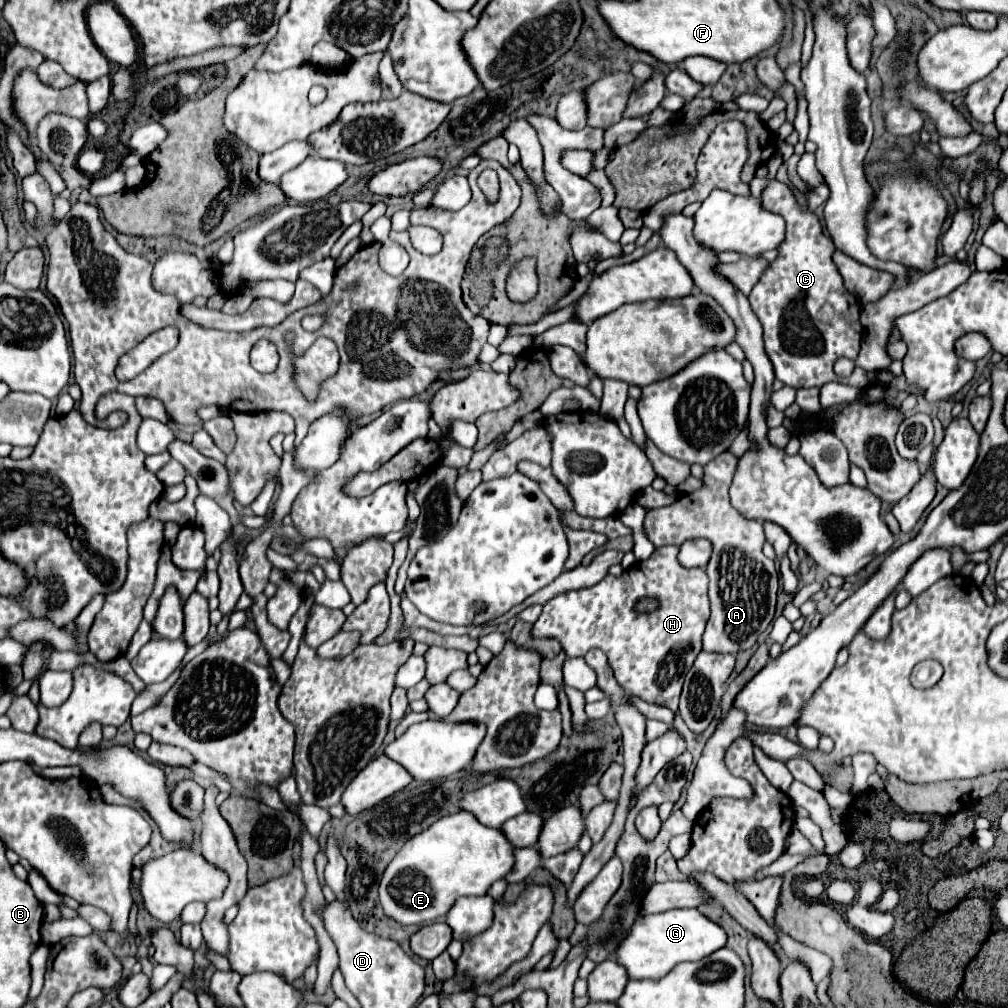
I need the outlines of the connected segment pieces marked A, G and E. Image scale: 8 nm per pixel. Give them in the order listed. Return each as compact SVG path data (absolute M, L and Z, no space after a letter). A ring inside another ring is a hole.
M727 450L703 468L703 486L689 494L681 494L677 502L647 512L643 530L655 548L667 544L683 544L691 538L707 538L713 546L707 564L711 618L703 634L703 650L735 654L751 648L759 634L771 624L775 614L779 570L775 562L765 558L763 526L757 520L741 516L729 502L729 486L737 470L737 458Z
M695 908L689 910L667 910L653 916L643 916L633 924L629 936L621 940L615 952L615 962L627 970L631 980L647 980L647 978L661 978L679 962L687 960L701 960L703 956L713 954L715 950L723 948L727 934L721 926L705 918Z
M455 812L431 824L429 828L421 830L419 834L411 836L393 862L385 868L379 880L379 902L383 906L385 916L393 918L395 922L409 926L409 924L433 924L443 922L445 914L453 906L453 902L461 896L483 896L495 880L501 880L513 868L513 846L505 840L503 832L497 828L487 828L479 824L475 816L469 812Z

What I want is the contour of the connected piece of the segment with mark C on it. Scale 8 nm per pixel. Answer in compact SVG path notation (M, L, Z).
M771 180L763 192L761 192L761 204L775 214L781 214L787 222L787 232L785 232L785 240L779 244L777 252L779 256L769 264L769 268L763 272L761 280L753 286L751 294L749 294L749 302L751 308L755 312L755 316L759 318L761 326L763 326L763 338L765 338L765 352L769 354L769 360L773 362L775 368L775 378L779 378L781 382L785 382L785 386L791 386L795 390L799 388L821 388L823 384L829 382L841 382L841 384L849 384L855 386L859 390L867 388L867 386L889 386L889 382L893 380L893 374L889 370L879 370L877 372L877 380L869 380L867 372L863 368L855 368L851 376L841 378L833 372L833 364L837 358L845 356L855 360L861 348L861 338L863 338L863 328L859 322L859 300L843 286L843 278L833 262L833 252L835 252L835 244L831 242L831 238L827 238L823 234L821 222L817 218L817 214L803 210L803 206L797 202L795 194L791 192L791 188L779 180Z

